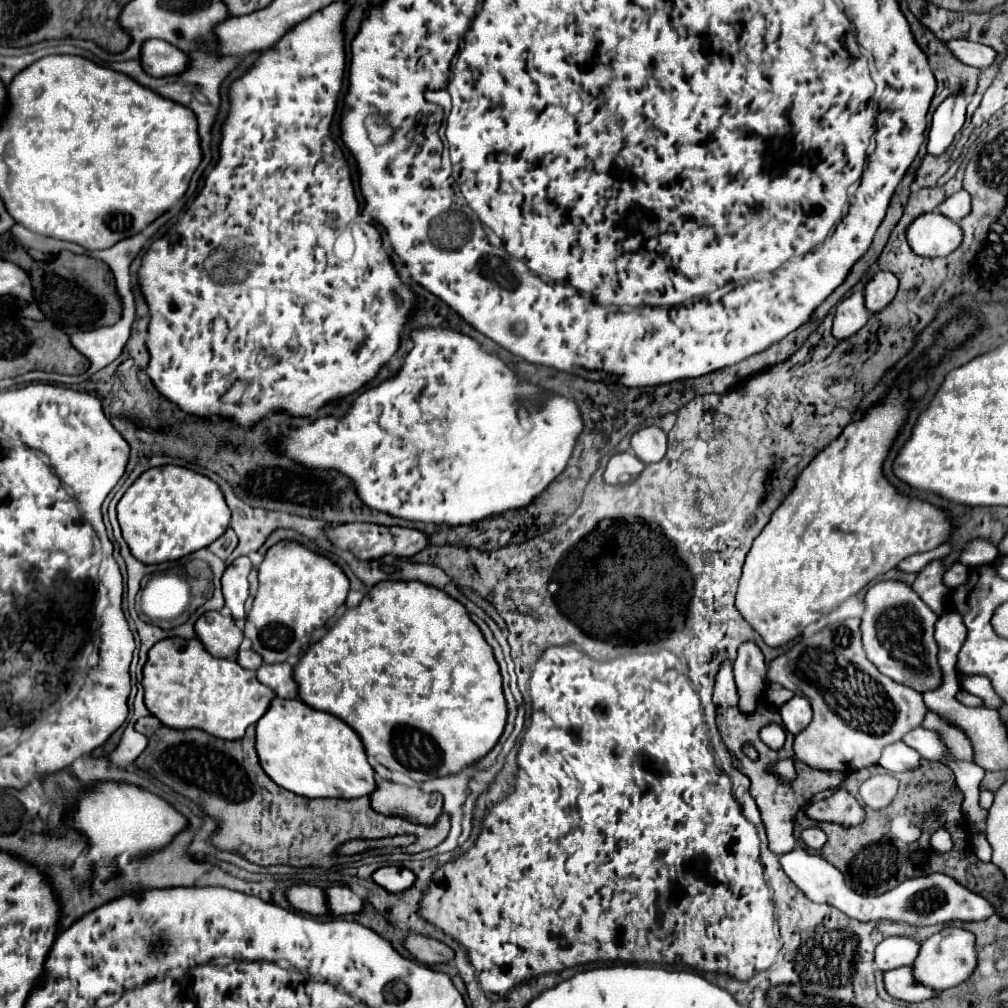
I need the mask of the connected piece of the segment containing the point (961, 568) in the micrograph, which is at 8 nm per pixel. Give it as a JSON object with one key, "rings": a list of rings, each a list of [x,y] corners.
{"rings":[[[955,563],[945,573],[945,585],[955,589],[957,585],[963,585],[967,581],[967,577],[969,577],[969,567],[965,567],[963,563]]]}

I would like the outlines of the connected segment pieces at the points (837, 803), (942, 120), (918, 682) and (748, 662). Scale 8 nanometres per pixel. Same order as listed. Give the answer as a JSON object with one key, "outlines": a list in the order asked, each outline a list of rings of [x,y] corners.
{"outlines":[[[[835,791],[833,797],[812,802],[808,805],[806,815],[815,821],[839,823],[843,827],[855,827],[863,821],[863,807],[847,791]]],[[[949,95],[933,113],[927,151],[933,155],[943,153],[955,139],[957,131],[965,123],[967,99],[965,95]]],[[[881,581],[867,591],[867,611],[861,621],[863,647],[867,659],[893,681],[915,689],[917,693],[933,691],[941,685],[937,663],[937,641],[933,637],[937,615],[919,599],[919,595],[901,581]]],[[[753,641],[741,643],[737,659],[733,661],[735,683],[739,689],[739,709],[753,713],[761,691],[767,687],[767,665],[761,649]]]]}

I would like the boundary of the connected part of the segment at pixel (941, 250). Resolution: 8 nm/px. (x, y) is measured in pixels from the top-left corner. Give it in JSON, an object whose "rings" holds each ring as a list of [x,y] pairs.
{"rings":[[[923,213],[907,227],[907,241],[921,257],[943,257],[961,243],[961,227],[941,213]]]}

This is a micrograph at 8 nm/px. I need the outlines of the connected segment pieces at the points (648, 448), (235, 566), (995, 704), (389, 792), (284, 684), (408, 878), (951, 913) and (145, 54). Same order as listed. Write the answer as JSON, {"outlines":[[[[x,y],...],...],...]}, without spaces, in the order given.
{"outlines":[[[[655,425],[643,427],[643,429],[633,433],[633,437],[631,437],[631,449],[633,449],[633,453],[645,465],[657,463],[657,461],[661,461],[661,457],[667,451],[667,435],[663,433],[663,429],[655,427]]],[[[239,557],[225,569],[225,573],[221,577],[225,607],[231,611],[233,619],[243,619],[245,617],[243,605],[249,597],[249,581],[247,581],[249,571],[251,571],[249,557]]],[[[957,673],[957,679],[959,679],[959,685],[961,689],[965,689],[967,693],[973,693],[977,697],[981,697],[985,701],[985,707],[991,707],[991,709],[999,709],[1003,705],[1001,697],[995,693],[991,681],[987,677],[981,677],[981,675],[961,675]]],[[[393,781],[377,783],[377,789],[369,795],[369,799],[377,813],[403,817],[421,825],[433,825],[443,809],[439,793],[425,793],[419,787],[399,785]]],[[[263,663],[257,669],[257,679],[275,691],[281,699],[295,699],[297,697],[297,683],[293,681],[293,669],[289,663]]],[[[389,865],[389,867],[381,867],[377,869],[371,879],[385,887],[389,893],[399,893],[399,891],[405,891],[409,889],[413,883],[415,883],[415,875],[413,871],[405,869],[405,867],[395,867],[395,865]]],[[[793,849],[779,857],[779,863],[787,877],[813,901],[813,903],[825,903],[831,907],[837,907],[847,917],[857,921],[877,921],[877,919],[891,919],[891,921],[903,921],[913,927],[927,927],[935,923],[949,923],[949,921],[983,921],[991,917],[995,911],[989,901],[985,901],[981,895],[971,893],[957,881],[953,881],[949,875],[943,873],[931,873],[923,877],[905,879],[895,889],[869,897],[869,895],[857,895],[851,887],[845,885],[845,879],[837,867],[821,859],[819,855],[809,855],[805,849]]],[[[149,39],[141,45],[141,67],[147,75],[153,77],[167,77],[185,71],[187,55],[181,53],[177,47],[161,41]]]]}

